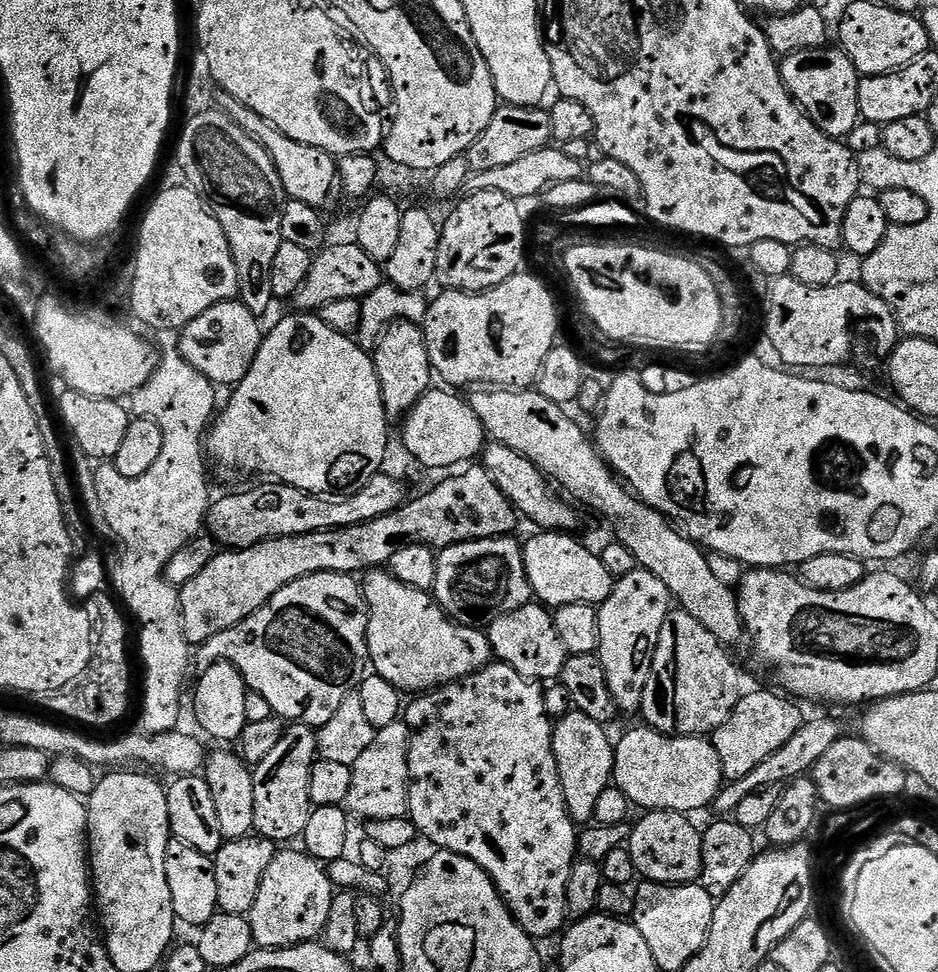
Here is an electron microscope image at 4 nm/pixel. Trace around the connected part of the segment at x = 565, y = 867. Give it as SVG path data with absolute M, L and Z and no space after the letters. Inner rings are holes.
M493 662L475 672L473 676L462 678L455 684L444 684L441 688L433 688L431 692L417 695L413 699L416 701L409 708L407 705L402 712L402 719L408 725L410 733L408 738L408 765L410 766L408 816L416 823L417 833L427 843L436 844L440 850L465 856L470 858L470 862L478 862L478 866L482 866L486 874L490 874L500 896L507 902L512 917L520 923L524 933L533 938L552 936L569 923L566 882L570 882L570 870L578 859L578 825L568 812L566 798L562 794L562 782L552 749L554 724L551 719L548 721L548 708L544 705L544 692L540 688L543 687L537 681L528 680L522 674L518 674L518 670Z

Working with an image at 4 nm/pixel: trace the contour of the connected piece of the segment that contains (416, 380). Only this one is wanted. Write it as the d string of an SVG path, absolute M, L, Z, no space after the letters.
M405 320L391 324L378 342L374 359L386 414L390 418L407 417L408 413L418 406L420 399L433 387L434 373L423 327Z

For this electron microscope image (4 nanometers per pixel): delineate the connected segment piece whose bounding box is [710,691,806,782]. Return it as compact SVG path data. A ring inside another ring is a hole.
M745 691L730 718L726 718L726 722L722 722L722 726L711 733L710 739L714 750L718 750L725 781L746 778L754 766L766 762L770 754L782 750L782 746L786 746L786 742L790 742L790 738L794 738L794 734L798 734L804 725L806 716L800 713L801 705L795 699L777 692Z

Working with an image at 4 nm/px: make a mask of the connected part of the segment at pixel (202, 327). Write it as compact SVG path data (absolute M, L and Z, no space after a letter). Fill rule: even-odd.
M239 299L227 300L215 304L206 314L194 318L180 332L180 353L206 378L210 378L217 386L229 384L235 386L250 370L254 358L260 349L262 339L261 321Z

